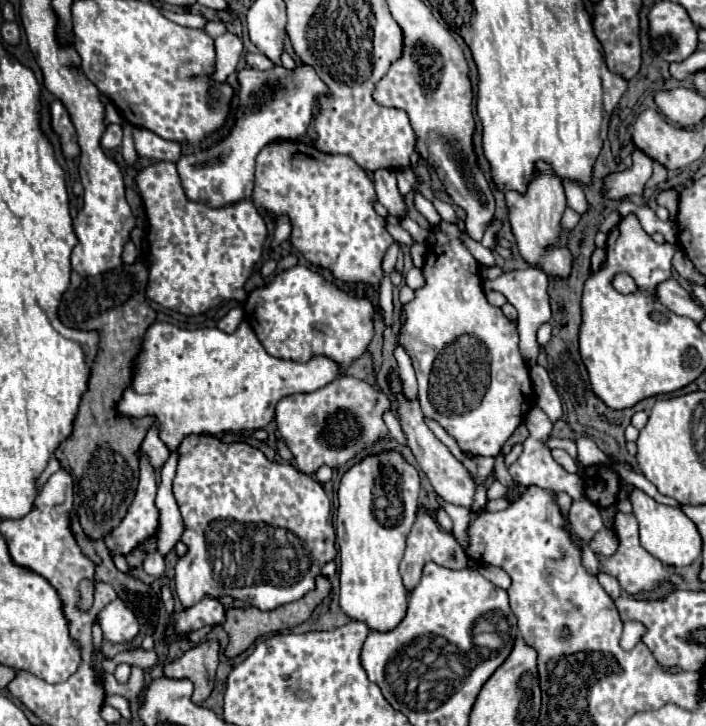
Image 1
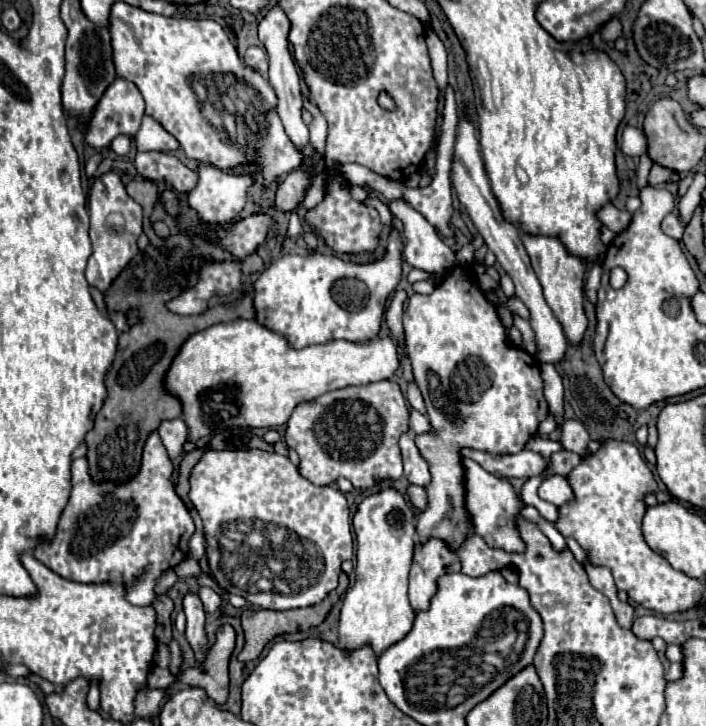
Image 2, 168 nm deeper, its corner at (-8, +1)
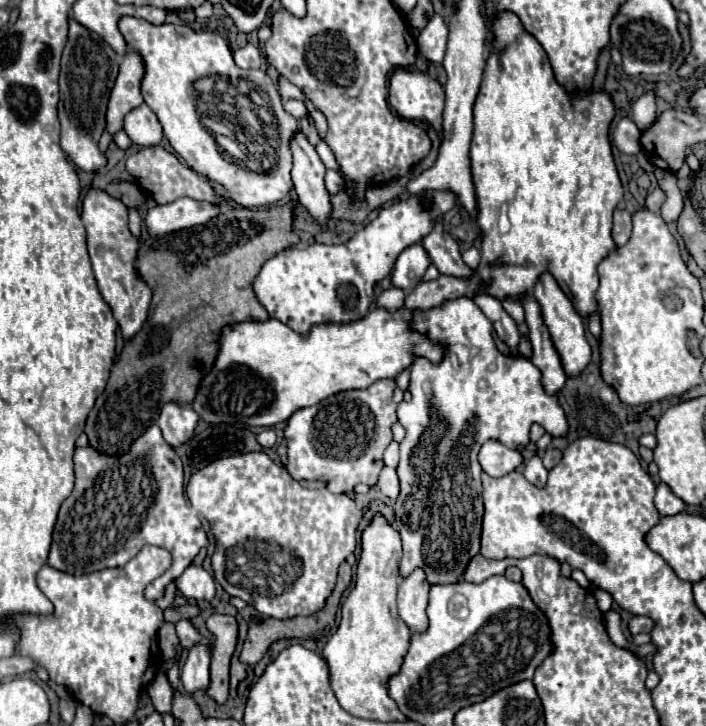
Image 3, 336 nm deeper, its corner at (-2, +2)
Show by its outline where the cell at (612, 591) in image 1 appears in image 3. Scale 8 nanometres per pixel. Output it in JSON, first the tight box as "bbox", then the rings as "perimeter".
{"bbox":[593,588,613,613],"perimeter":[[[596,588],[593,591],[593,595],[594,595],[597,605],[602,613],[605,613],[611,609],[613,599],[612,599],[612,596],[608,592],[604,591],[600,588]]]}

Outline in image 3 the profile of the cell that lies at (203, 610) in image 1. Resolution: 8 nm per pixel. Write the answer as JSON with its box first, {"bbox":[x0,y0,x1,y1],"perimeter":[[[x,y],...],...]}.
{"bbox":[176,565,216,601],"perimeter":[[[190,565],[176,579],[176,587],[190,599],[206,599],[206,601],[210,601],[214,597],[214,593],[216,593],[214,577],[204,567],[196,567],[196,565]]]}

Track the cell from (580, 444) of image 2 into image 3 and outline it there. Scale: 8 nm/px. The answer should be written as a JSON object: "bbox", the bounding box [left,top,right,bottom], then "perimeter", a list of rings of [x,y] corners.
{"bbox":[392,297,568,583],"perimeter":[[[466,297],[446,301],[442,307],[428,311],[414,311],[414,329],[426,333],[432,341],[442,341],[446,345],[446,355],[440,363],[430,363],[418,357],[410,367],[410,403],[398,405],[398,421],[406,429],[406,437],[400,443],[400,463],[398,479],[400,493],[394,503],[394,523],[392,527],[402,537],[404,555],[400,561],[400,577],[408,577],[416,567],[424,569],[428,583],[456,583],[462,581],[468,561],[480,553],[480,529],[482,529],[482,481],[480,463],[476,459],[480,447],[488,439],[496,439],[510,449],[528,445],[528,431],[532,423],[540,423],[550,435],[562,437],[568,431],[568,421],[564,417],[558,399],[546,395],[540,383],[540,369],[526,357],[506,357],[502,355],[492,339],[492,323],[480,311],[480,307]]]}

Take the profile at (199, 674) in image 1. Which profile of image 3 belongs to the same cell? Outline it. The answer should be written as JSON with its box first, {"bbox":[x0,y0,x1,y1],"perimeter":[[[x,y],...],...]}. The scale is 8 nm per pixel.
{"bbox":[206,615,238,703],"perimeter":[[[212,615],[206,621],[208,631],[216,637],[212,651],[212,683],[208,687],[208,695],[216,703],[224,703],[228,699],[228,683],[230,683],[230,659],[238,643],[238,623],[228,615]]]}

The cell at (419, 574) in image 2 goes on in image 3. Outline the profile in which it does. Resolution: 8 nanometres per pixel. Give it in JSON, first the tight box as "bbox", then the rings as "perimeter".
{"bbox":[398,569,430,633],"perimeter":[[[416,569],[412,575],[402,579],[398,589],[398,615],[408,625],[410,633],[422,633],[428,629],[426,605],[428,605],[430,585],[422,569]]]}

